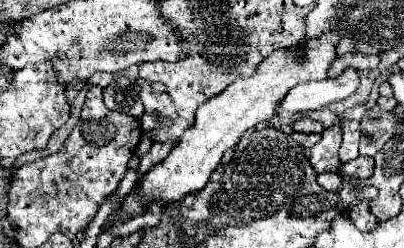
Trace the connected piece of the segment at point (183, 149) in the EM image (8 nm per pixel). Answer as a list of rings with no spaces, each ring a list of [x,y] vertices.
[[[338,30],[334,34],[314,38],[314,42],[308,42],[306,46],[306,62],[294,62],[294,58],[290,58],[290,50],[276,50],[258,66],[254,76],[240,78],[222,94],[204,102],[196,112],[196,124],[184,132],[182,140],[172,148],[168,158],[154,166],[154,170],[150,170],[146,178],[136,184],[136,188],[126,196],[122,210],[126,210],[126,214],[130,216],[138,216],[152,200],[174,202],[186,194],[202,190],[202,186],[206,186],[206,182],[210,180],[212,170],[216,170],[216,166],[220,164],[222,154],[240,140],[242,132],[254,128],[260,122],[268,122],[274,116],[274,106],[286,96],[286,92],[290,92],[290,88],[310,80],[326,78],[330,64],[336,60],[336,44]]]

